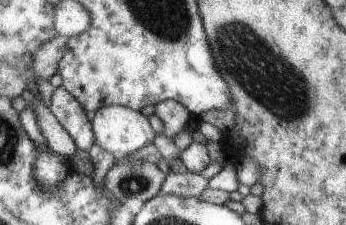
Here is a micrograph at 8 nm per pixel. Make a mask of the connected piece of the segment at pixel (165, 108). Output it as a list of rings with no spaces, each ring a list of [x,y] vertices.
[[[164,100],[157,103],[155,114],[164,123],[162,133],[171,141],[180,131],[190,129],[195,122],[193,113],[183,103],[176,100]]]

